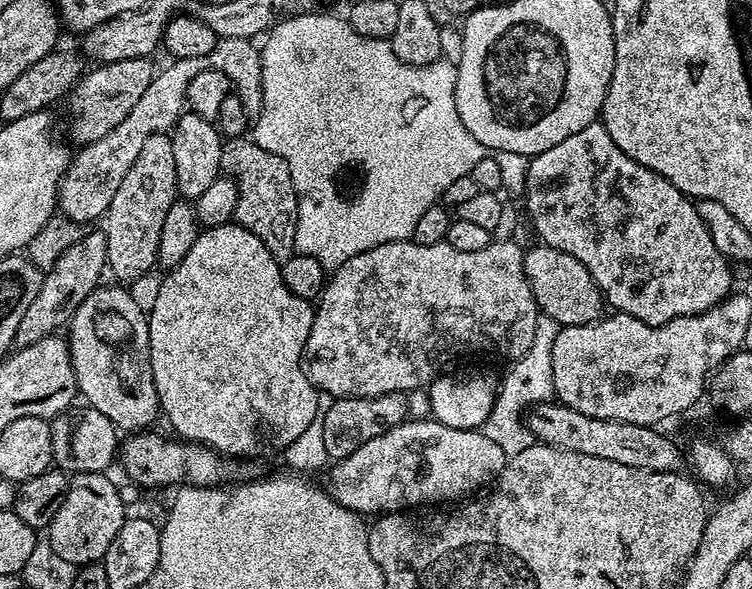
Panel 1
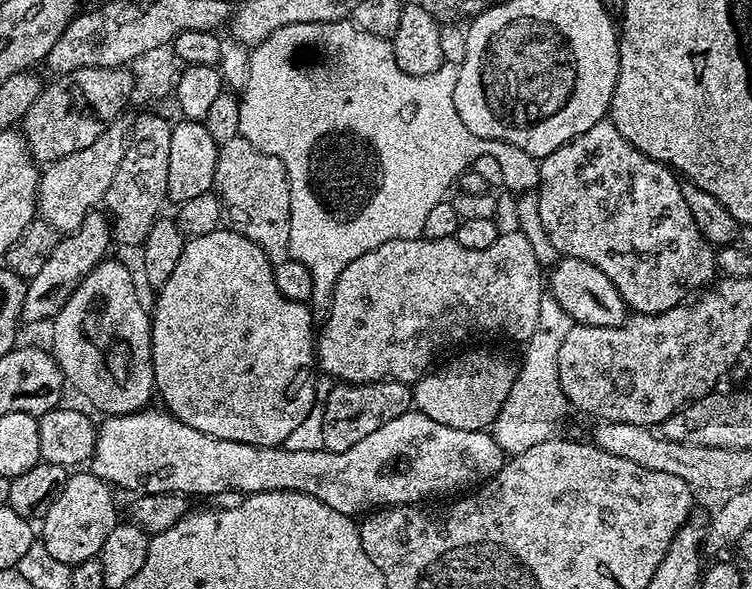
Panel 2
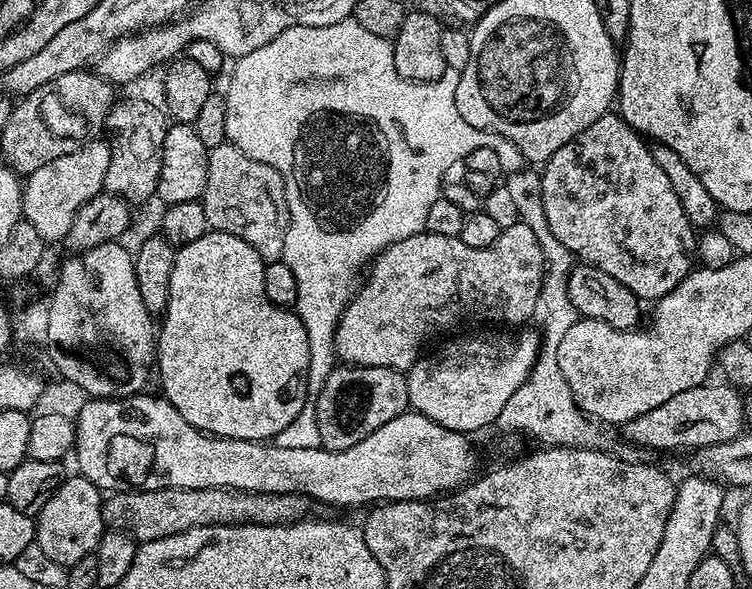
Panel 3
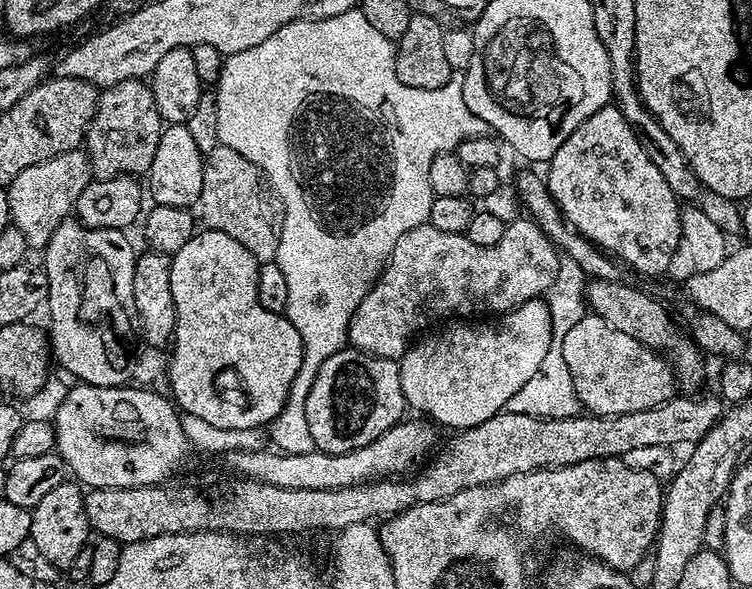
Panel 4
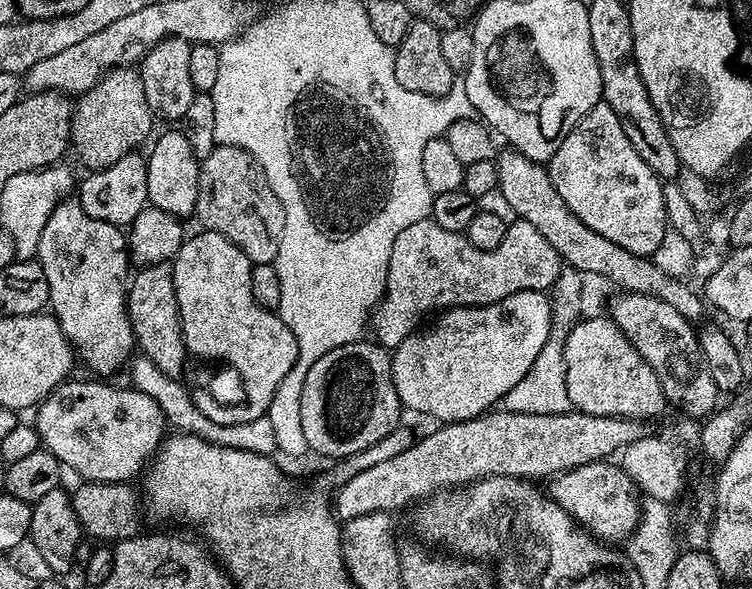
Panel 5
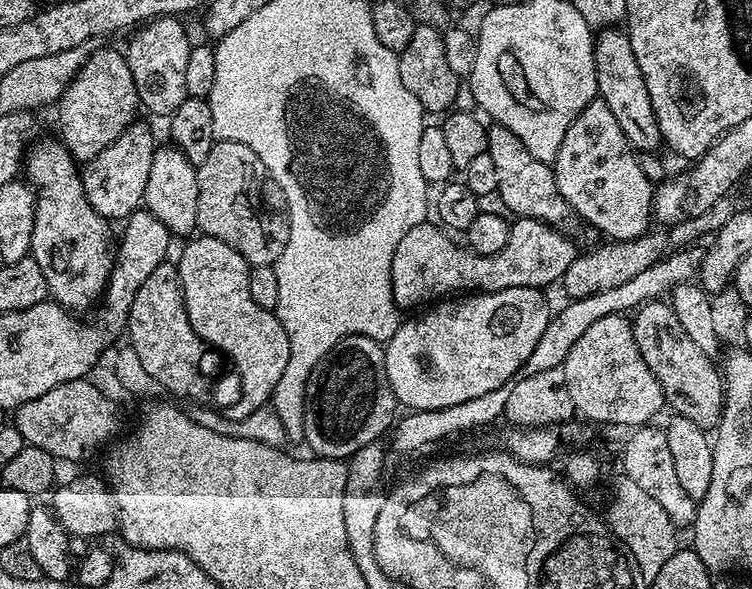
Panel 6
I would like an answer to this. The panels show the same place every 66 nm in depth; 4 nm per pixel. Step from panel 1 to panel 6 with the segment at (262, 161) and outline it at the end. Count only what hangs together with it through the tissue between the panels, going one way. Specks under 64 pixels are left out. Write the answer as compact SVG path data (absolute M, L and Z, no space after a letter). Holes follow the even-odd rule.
M217 140L212 145L206 162L198 165L196 177L198 178L198 218L197 229L205 236L218 238L218 242L226 242L226 246L234 246L242 258L248 260L249 265L273 266L276 259L286 250L288 241L288 225L285 217L271 216L264 212L260 205L260 176L262 169L258 154L250 150L250 146L242 146L242 142L230 142L229 140Z

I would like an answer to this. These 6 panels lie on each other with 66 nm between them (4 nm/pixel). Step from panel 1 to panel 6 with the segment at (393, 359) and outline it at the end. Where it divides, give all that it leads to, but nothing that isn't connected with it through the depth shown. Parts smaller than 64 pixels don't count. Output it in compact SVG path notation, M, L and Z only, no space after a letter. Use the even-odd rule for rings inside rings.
M517 219L512 224L510 239L506 242L506 246L502 246L502 250L498 250L498 254L493 256L480 256L463 243L455 244L452 241L455 239L439 223L425 222L414 226L414 230L406 230L402 242L398 242L398 250L394 250L392 293L396 299L396 307L401 310L416 307L419 309L441 298L448 298L453 294L464 294L469 290L476 292L497 292L511 288L544 290L549 284L555 284L561 279L564 271L578 255L578 248L575 248L573 242L560 232L563 231L557 230L551 224L544 224L541 220Z

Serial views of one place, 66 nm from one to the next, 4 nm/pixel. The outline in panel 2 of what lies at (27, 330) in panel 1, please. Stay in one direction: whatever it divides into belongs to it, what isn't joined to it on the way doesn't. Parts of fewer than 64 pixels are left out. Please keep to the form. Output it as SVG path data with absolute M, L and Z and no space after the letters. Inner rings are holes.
M93 210L82 218L82 226L78 230L61 235L54 246L54 254L46 258L42 270L34 274L27 281L28 289L22 306L21 321L25 325L36 324L39 320L51 321L66 306L70 294L90 274L94 266L98 266L101 260L109 255L108 247L113 247L114 233L112 231L112 220L103 211Z

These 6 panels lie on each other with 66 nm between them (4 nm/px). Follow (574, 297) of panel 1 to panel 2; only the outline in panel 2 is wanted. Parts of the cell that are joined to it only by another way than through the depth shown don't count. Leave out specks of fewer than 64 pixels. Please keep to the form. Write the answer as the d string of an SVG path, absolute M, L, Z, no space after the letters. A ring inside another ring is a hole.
M566 256L557 259L550 268L546 288L562 306L562 310L578 324L595 328L620 328L630 315L628 303L624 301L614 282L610 282L610 278L606 278L606 274L598 270L598 266L590 266L590 262L582 262L582 258Z

